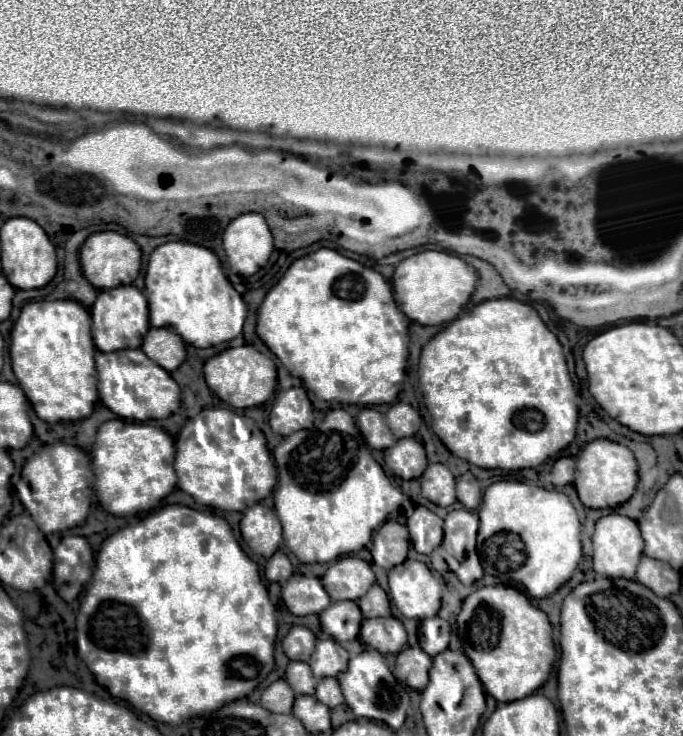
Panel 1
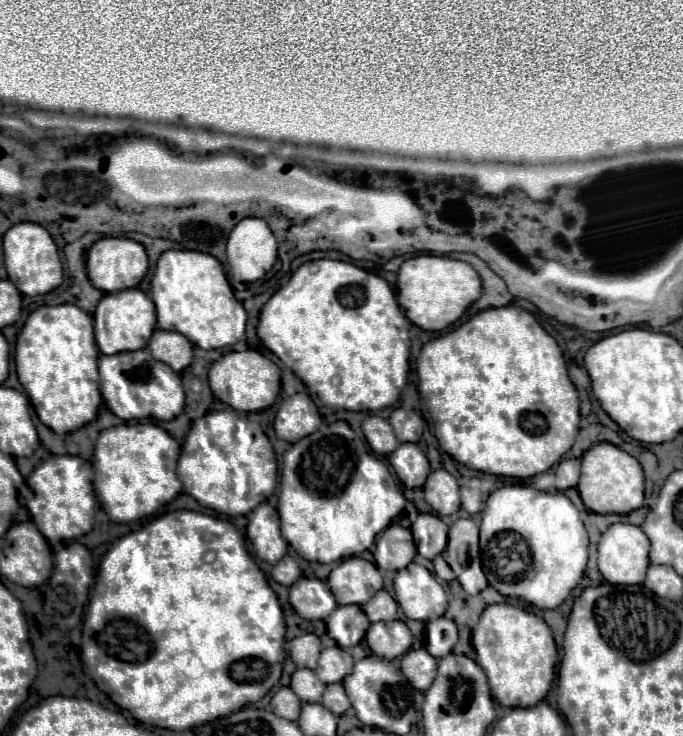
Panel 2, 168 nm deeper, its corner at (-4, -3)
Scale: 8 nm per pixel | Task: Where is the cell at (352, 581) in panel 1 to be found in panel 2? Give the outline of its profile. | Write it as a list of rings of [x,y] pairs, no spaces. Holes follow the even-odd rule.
[[[348,557],[330,573],[326,583],[338,605],[364,605],[376,591],[382,589],[382,575],[370,561]]]

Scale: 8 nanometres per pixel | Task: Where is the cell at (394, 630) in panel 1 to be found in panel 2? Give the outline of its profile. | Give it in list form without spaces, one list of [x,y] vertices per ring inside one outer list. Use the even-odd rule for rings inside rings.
[[[402,621],[372,623],[366,633],[366,643],[374,655],[382,659],[396,659],[410,649],[412,633],[408,641],[408,627]]]

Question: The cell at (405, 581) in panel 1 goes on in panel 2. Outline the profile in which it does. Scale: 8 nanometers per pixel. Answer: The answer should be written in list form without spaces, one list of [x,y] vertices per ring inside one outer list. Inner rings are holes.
[[[410,563],[402,571],[396,573],[394,593],[400,609],[408,619],[430,621],[444,615],[448,599],[442,585],[434,579],[434,575],[418,565]]]

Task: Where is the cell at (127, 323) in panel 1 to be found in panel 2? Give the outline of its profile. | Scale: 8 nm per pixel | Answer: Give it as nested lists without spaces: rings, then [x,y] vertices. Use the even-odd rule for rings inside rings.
[[[126,289],[126,291],[104,295],[94,311],[94,321],[96,321],[94,325],[96,345],[104,355],[138,351],[148,345],[150,335],[156,329],[156,309],[154,303],[140,289]]]

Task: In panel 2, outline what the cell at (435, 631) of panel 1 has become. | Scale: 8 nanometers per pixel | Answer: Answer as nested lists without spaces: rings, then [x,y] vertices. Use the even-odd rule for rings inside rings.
[[[438,617],[436,621],[430,621],[426,625],[426,649],[432,657],[440,659],[448,655],[456,645],[456,641],[458,641],[458,629],[454,621]]]

